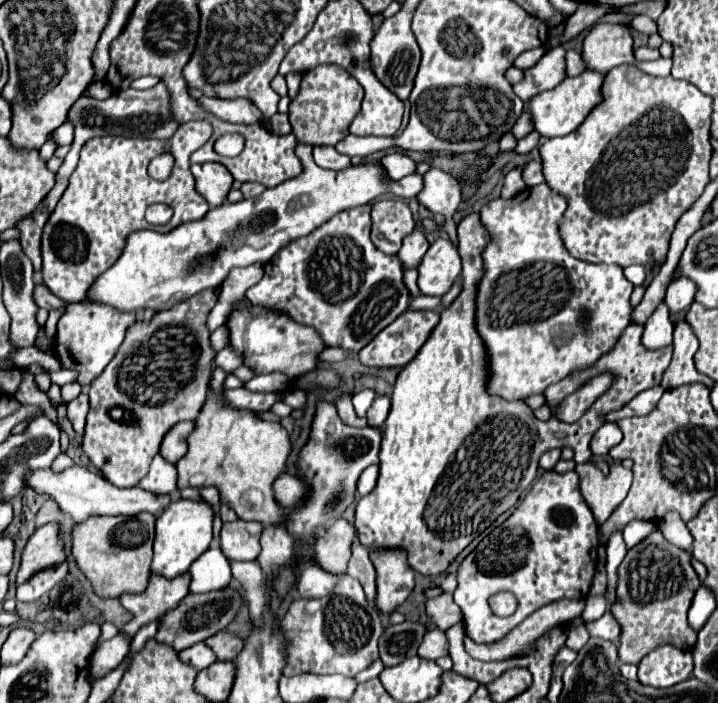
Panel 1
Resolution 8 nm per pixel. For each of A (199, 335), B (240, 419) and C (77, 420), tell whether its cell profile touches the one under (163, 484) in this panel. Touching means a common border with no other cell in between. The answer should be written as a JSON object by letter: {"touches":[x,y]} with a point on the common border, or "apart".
{"A":{"touches":[148,468]},"B":{"touches":[177,476]},"C":"apart"}

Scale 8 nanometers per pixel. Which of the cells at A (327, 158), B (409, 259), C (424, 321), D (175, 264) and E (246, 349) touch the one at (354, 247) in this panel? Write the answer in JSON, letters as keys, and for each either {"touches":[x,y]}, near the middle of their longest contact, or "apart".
{"A":"apart","B":{"touches":[400,261]},"C":{"touches":[381,330]},"D":{"touches":[316,228]},"E":{"touches":[294,319]}}

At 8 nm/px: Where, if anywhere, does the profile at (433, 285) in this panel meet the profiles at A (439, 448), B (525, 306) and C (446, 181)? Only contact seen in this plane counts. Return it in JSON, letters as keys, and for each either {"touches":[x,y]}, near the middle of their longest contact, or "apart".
{"A":{"touches":[461,261]},"B":"apart","C":{"touches":[451,242]}}

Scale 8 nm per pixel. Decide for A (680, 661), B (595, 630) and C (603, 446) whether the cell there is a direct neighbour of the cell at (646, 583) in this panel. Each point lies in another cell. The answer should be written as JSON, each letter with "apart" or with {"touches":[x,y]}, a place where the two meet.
{"A":{"touches":[663,644]},"B":{"touches":[617,622]},"C":"apart"}

